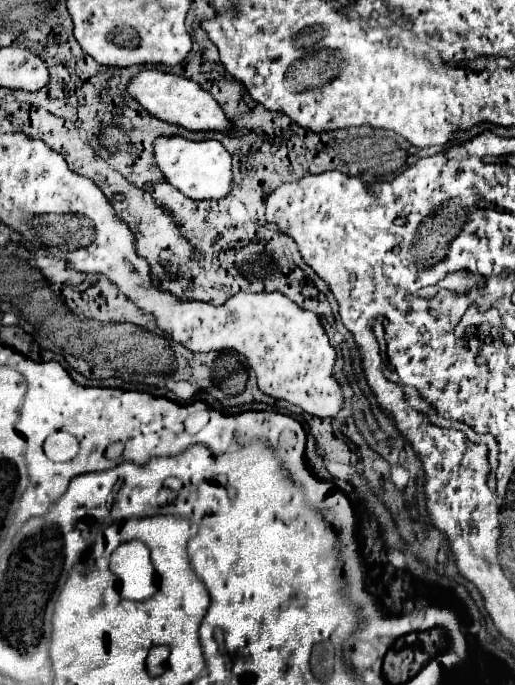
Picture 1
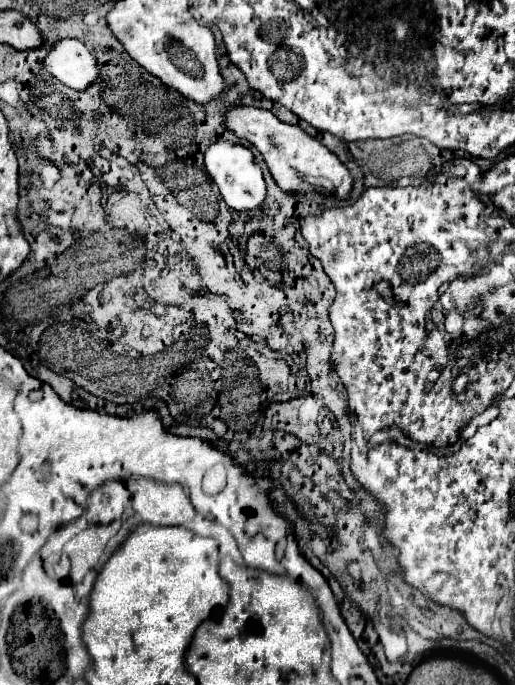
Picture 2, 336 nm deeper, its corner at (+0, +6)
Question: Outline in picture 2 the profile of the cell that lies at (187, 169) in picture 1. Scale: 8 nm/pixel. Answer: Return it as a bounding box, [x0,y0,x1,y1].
[204,141,266,211]

